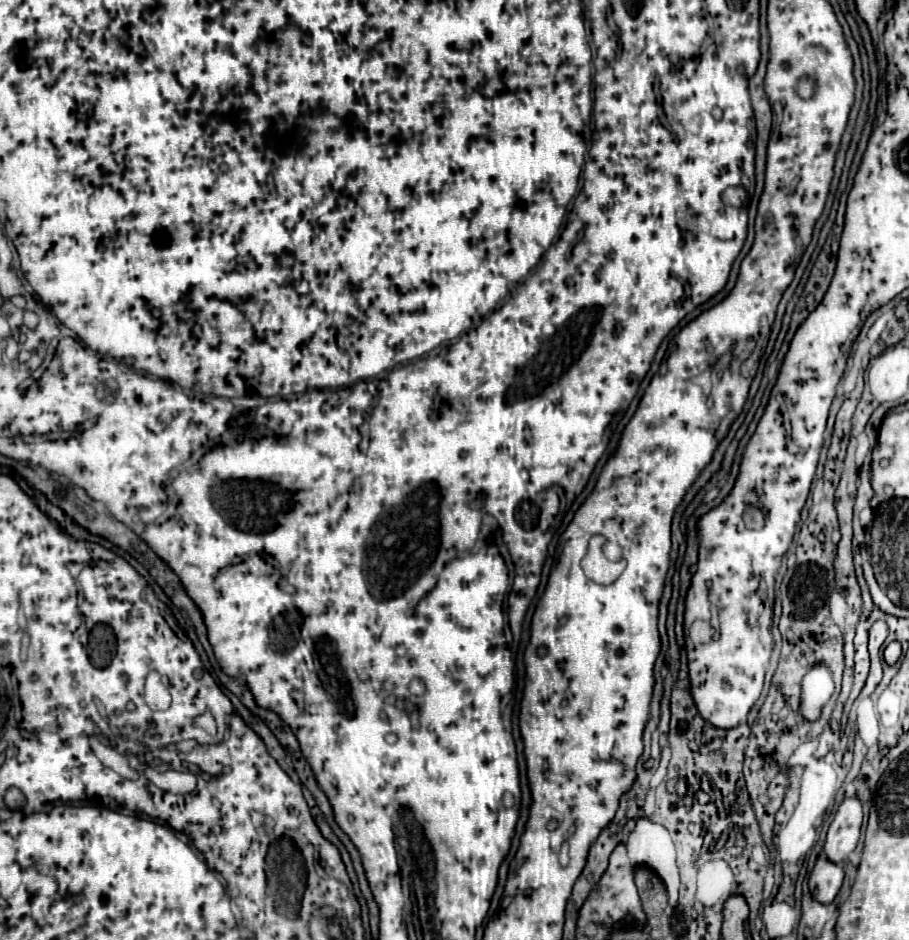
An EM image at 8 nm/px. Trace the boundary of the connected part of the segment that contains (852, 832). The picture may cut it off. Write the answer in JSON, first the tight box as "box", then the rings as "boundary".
{"box":[824,796,862,864],"boundary":[[[846,796],[836,810],[836,816],[828,828],[824,852],[828,860],[842,864],[860,840],[862,826],[862,802],[858,796]]]}

